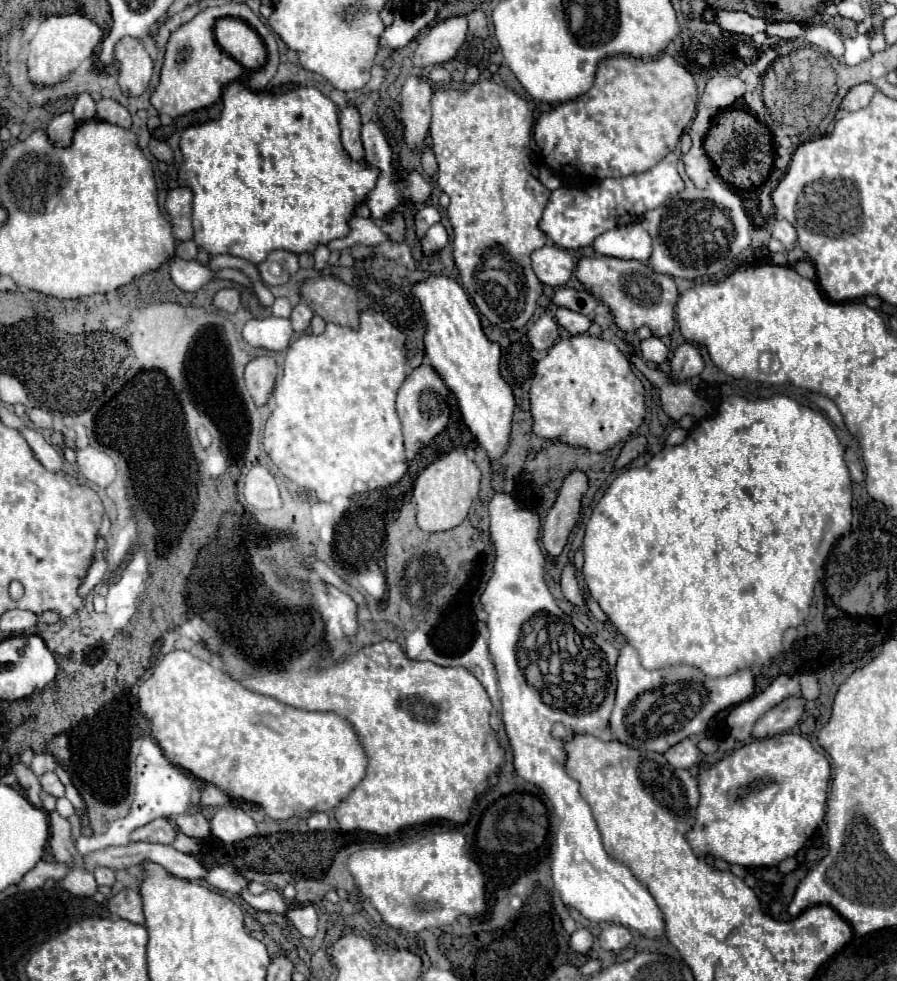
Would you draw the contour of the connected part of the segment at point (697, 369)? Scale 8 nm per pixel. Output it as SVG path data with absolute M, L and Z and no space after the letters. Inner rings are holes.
M682 343L672 353L670 367L672 367L672 379L674 381L686 381L686 379L692 379L692 377L702 373L704 361L702 361L702 355L700 355L696 345Z

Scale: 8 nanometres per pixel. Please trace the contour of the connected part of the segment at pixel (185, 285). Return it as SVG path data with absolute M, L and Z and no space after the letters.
M170 259L170 277L182 291L198 291L206 281L214 277L214 271L206 269L198 261L184 261L184 259Z

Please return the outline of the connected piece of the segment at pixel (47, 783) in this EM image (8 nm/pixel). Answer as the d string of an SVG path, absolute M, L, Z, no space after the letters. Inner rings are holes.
M48 771L40 777L40 783L42 783L42 789L54 797L64 797L64 785L60 783L58 775L54 771Z

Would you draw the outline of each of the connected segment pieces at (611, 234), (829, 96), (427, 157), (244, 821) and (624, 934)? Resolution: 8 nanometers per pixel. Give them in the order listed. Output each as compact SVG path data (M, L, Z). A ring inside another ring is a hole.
M632 223L606 231L592 243L592 247L598 255L648 263L648 257L652 255L652 237L648 237L648 231L640 223Z
M812 47L790 51L788 55L778 57L770 65L770 71L762 75L762 93L764 105L770 111L772 119L778 121L780 129L784 129L784 133L788 133L790 137L824 133L834 121L836 109L840 105L840 101L836 101L834 65L824 53Z
M426 147L426 149L422 151L422 167L424 167L424 171L426 171L428 175L434 175L434 173L438 171L438 163L436 163L430 147Z
M236 805L220 807L210 821L212 835L224 843L236 843L256 835L254 821Z
M608 925L602 929L600 933L600 945L606 949L606 951L622 951L630 945L632 941L632 931L630 929L624 929L624 925Z

